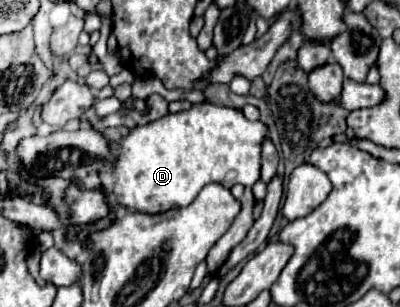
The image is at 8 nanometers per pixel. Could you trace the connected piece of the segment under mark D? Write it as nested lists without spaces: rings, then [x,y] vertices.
[[[212,102],[194,104],[190,110],[168,114],[160,120],[136,126],[120,142],[120,154],[112,166],[112,176],[116,182],[110,194],[114,196],[116,206],[142,214],[162,214],[170,208],[188,206],[210,182],[218,182],[224,188],[232,188],[234,184],[252,186],[260,178],[260,150],[266,134],[268,130],[260,120],[250,122],[238,108],[218,106]]]

